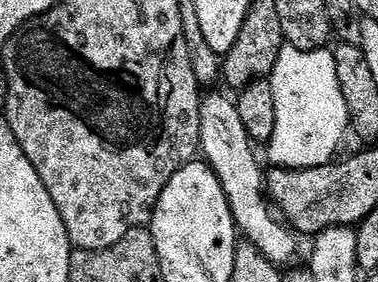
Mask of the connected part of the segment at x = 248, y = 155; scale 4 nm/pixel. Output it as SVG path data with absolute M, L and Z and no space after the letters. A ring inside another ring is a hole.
M206 93L201 96L202 107L200 109L200 151L204 156L205 162L209 163L210 168L216 173L216 177L220 181L220 185L224 189L224 193L228 197L228 205L232 209L232 217L234 218L234 226L238 228L239 232L252 244L256 245L256 249L260 249L260 253L264 253L264 257L268 257L272 262L285 265L290 258L298 251L299 236L279 216L276 214L275 208L272 206L269 199L266 198L266 180L264 178L264 167L258 164L258 159L254 156L256 151L255 144L250 142L248 133L244 129L244 125L240 122L240 113L238 112L238 104L233 98L229 99L226 95L210 95L214 93Z

